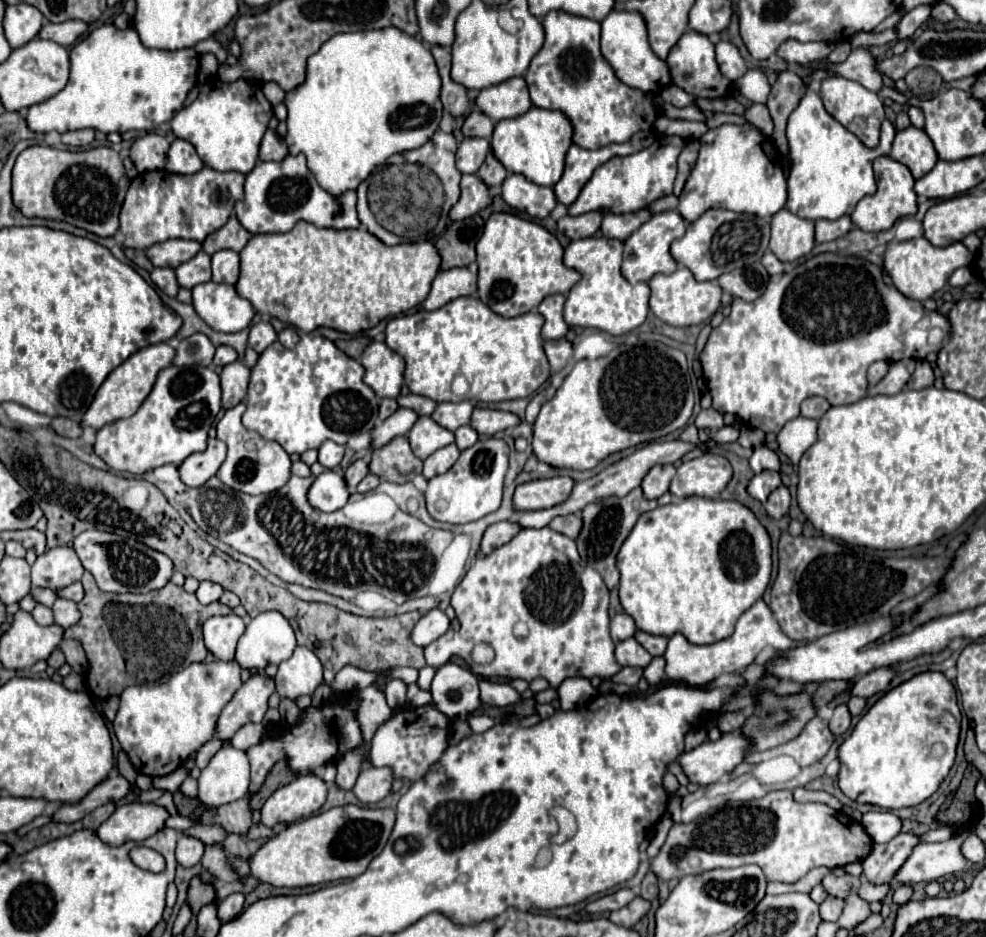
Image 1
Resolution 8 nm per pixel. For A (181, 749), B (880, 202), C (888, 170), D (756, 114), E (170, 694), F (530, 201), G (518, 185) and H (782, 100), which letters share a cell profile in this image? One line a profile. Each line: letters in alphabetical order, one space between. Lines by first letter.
A E
B C
D
F G
H

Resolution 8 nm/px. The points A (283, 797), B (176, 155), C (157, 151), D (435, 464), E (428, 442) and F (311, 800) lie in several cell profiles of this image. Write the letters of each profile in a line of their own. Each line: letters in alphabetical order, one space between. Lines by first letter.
A F
B
C
D
E

